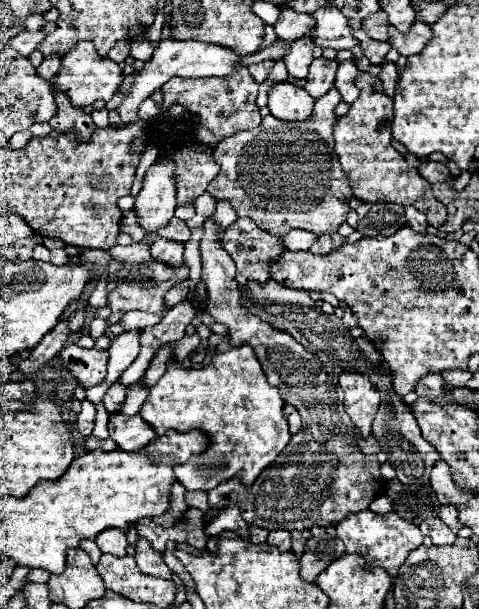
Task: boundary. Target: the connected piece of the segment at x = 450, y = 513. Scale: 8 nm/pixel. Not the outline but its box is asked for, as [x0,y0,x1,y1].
[439,505,463,535]

